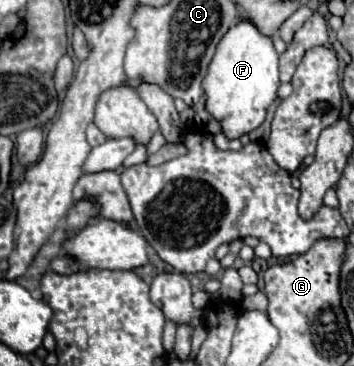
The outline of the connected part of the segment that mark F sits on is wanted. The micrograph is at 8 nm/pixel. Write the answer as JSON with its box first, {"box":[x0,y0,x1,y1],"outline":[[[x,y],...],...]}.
{"box":[203,22,281,140],"outline":[[[249,22],[231,26],[221,38],[209,64],[209,72],[203,78],[203,90],[207,96],[207,112],[219,120],[219,126],[229,140],[241,138],[263,124],[267,108],[277,98],[281,84],[277,58],[279,54],[275,52],[271,38],[259,34],[259,30]]]}

